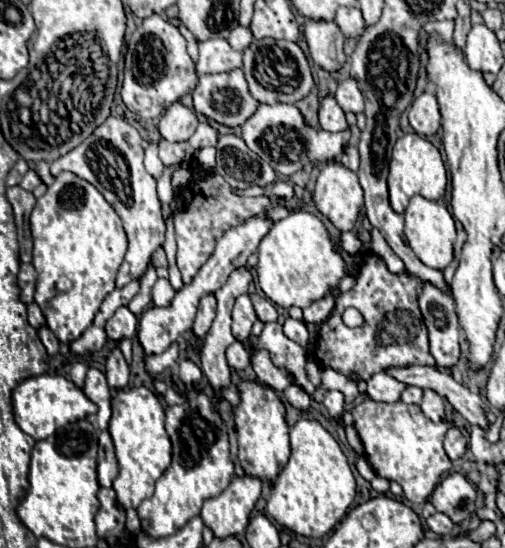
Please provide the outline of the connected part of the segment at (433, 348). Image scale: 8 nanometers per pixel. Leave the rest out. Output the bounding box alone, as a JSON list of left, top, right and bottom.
[420,284,460,368]

